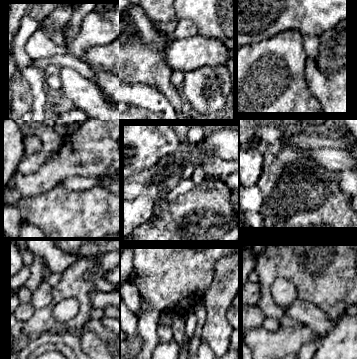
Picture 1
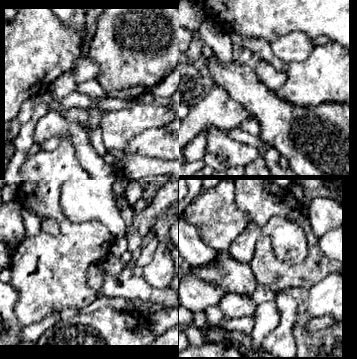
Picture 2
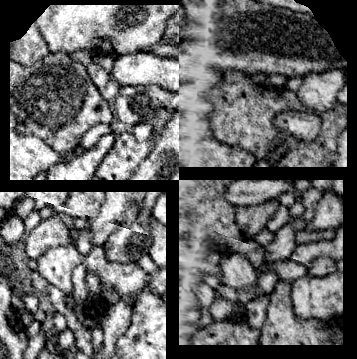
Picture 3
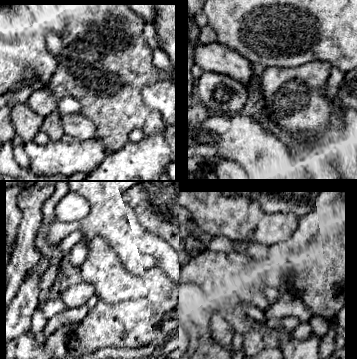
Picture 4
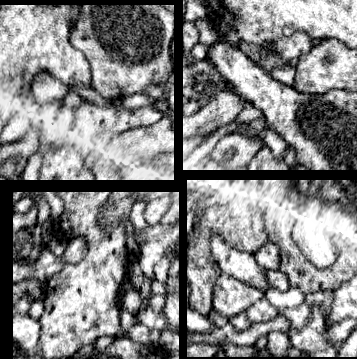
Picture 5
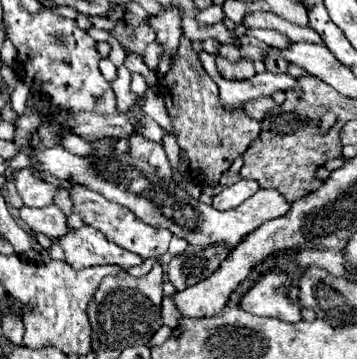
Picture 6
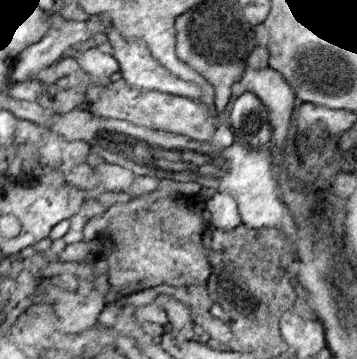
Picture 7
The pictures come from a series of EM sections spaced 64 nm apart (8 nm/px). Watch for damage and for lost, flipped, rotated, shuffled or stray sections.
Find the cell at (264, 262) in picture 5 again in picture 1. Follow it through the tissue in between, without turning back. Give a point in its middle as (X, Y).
(249, 293)

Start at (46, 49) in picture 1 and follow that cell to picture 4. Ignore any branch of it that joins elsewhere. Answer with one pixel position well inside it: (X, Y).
(71, 207)

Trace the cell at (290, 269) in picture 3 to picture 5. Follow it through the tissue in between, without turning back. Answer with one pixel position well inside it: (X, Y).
(195, 323)

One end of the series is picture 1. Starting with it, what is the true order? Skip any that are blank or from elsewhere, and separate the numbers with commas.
1, 4, 7, 6, 3, 5, 2

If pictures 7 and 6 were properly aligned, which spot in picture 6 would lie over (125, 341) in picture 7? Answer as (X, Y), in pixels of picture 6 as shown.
(215, 12)

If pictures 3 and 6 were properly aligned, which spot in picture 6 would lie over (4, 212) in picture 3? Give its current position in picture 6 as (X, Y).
(32, 265)

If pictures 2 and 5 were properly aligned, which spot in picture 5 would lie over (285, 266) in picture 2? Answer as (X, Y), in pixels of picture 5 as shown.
(313, 269)

